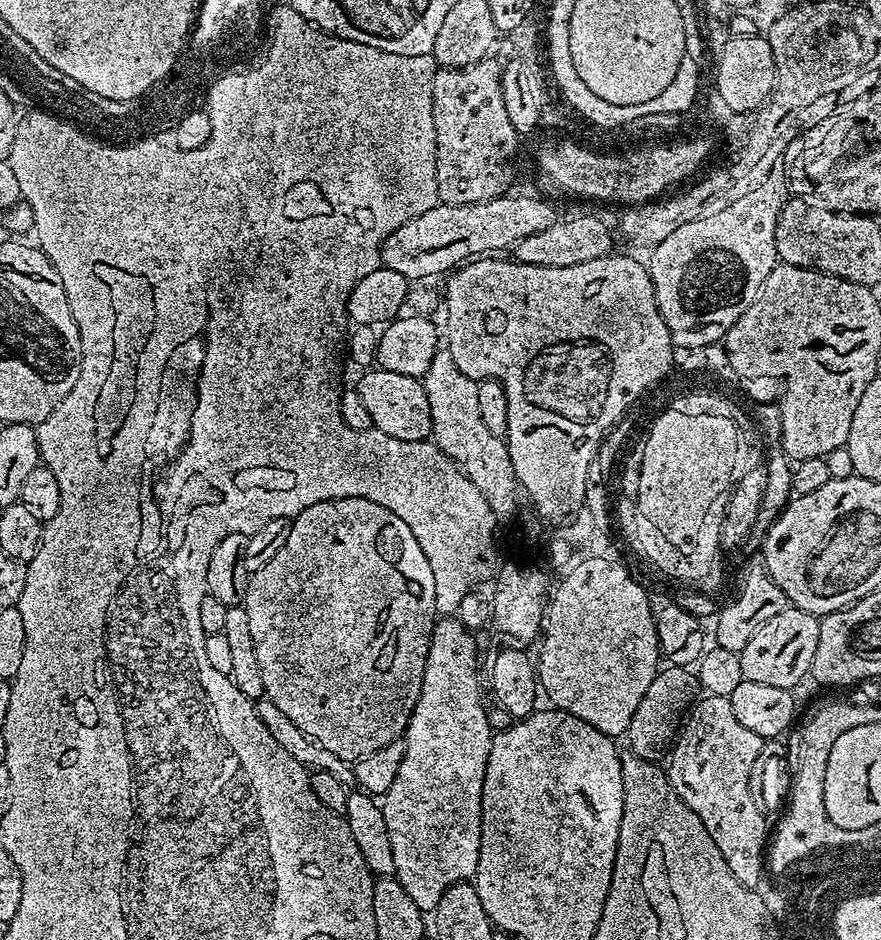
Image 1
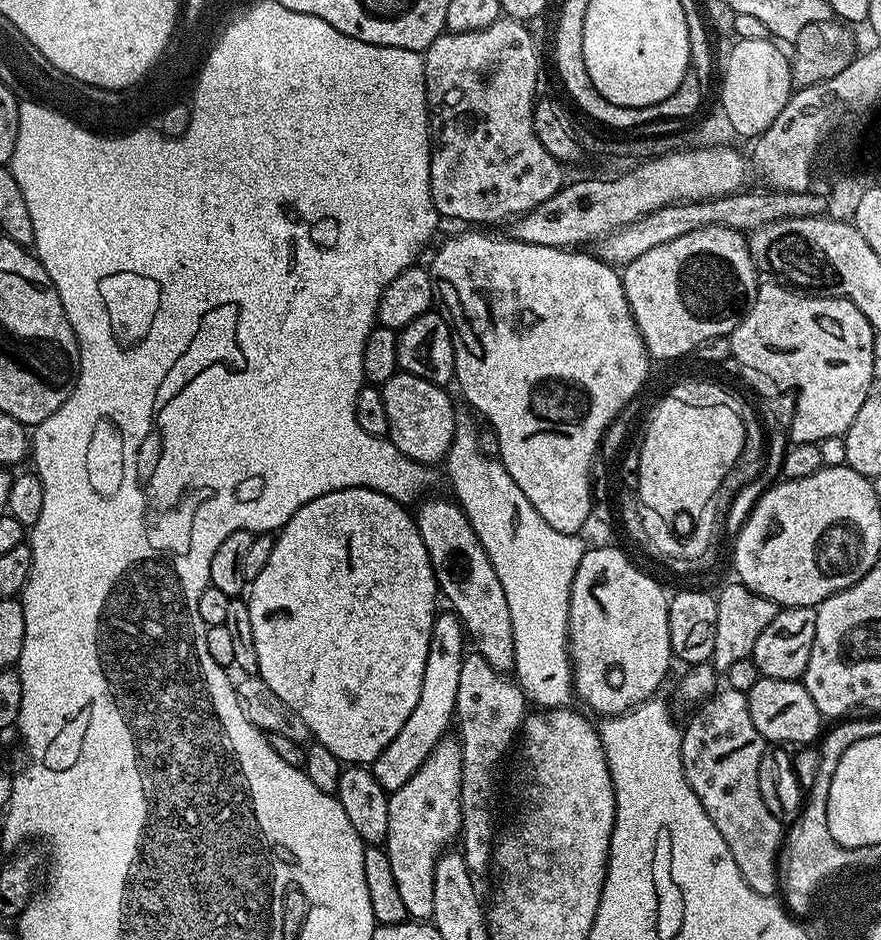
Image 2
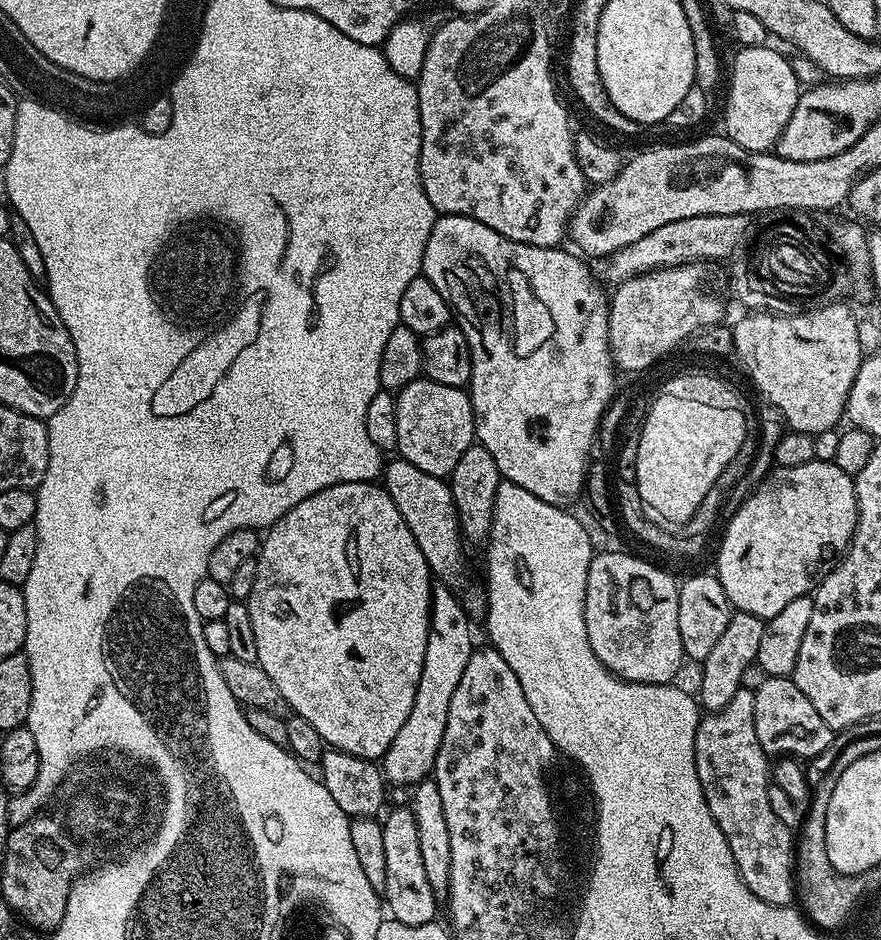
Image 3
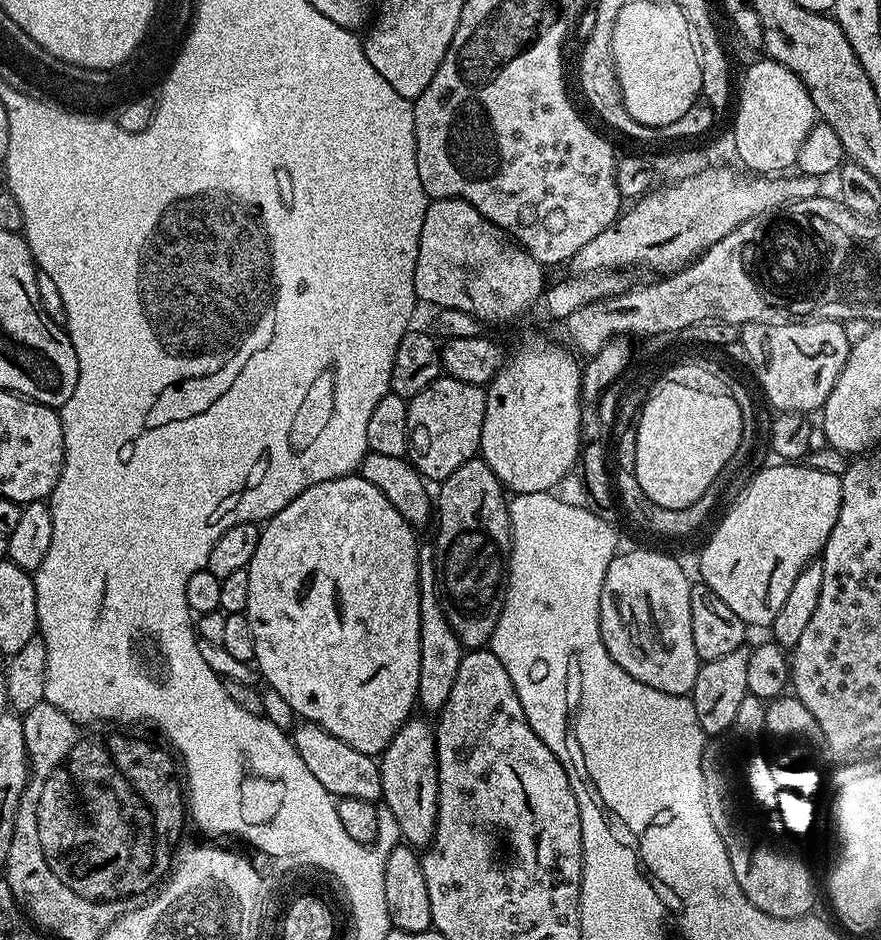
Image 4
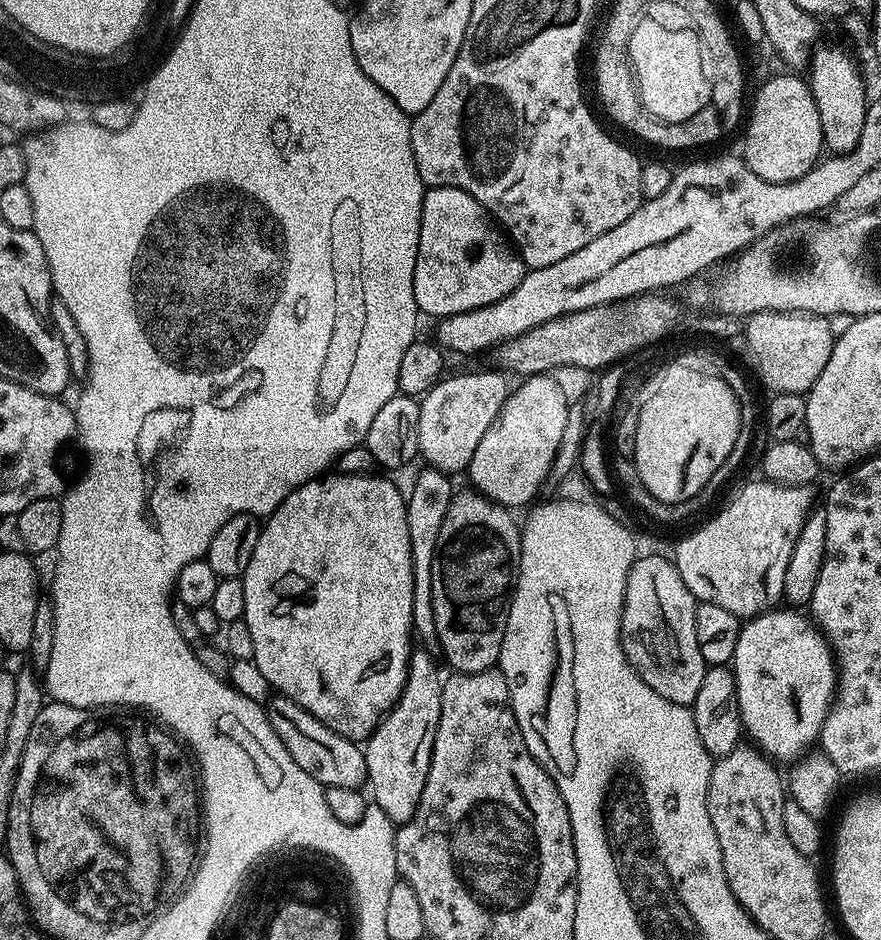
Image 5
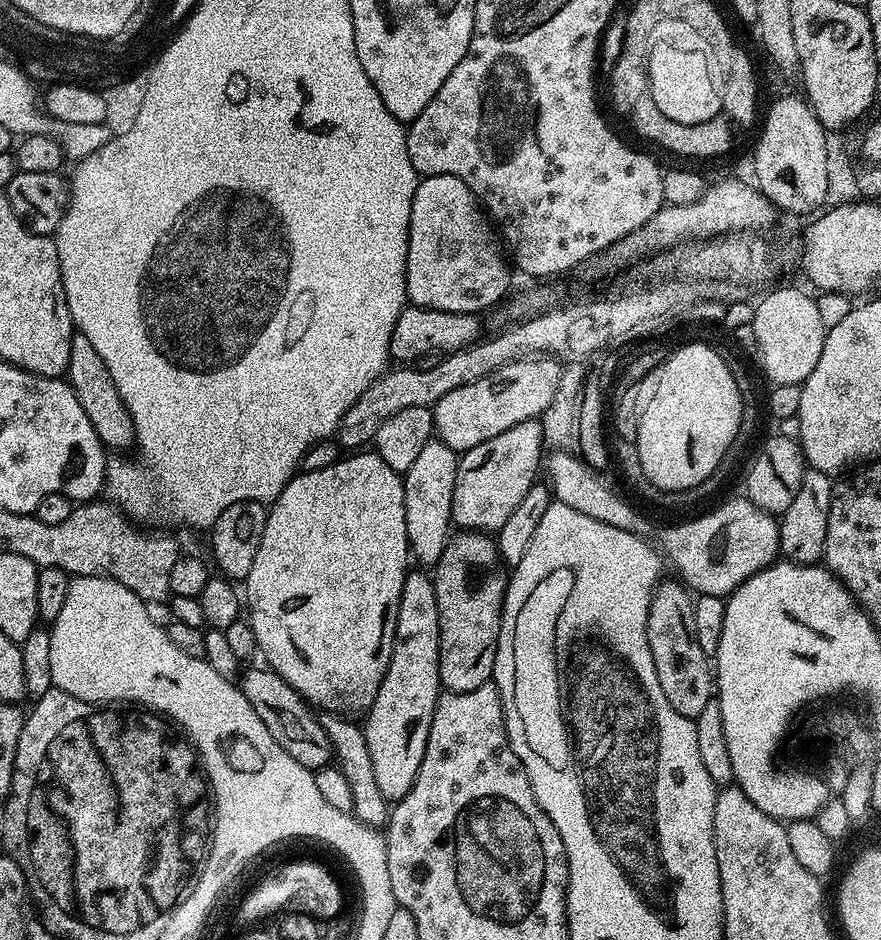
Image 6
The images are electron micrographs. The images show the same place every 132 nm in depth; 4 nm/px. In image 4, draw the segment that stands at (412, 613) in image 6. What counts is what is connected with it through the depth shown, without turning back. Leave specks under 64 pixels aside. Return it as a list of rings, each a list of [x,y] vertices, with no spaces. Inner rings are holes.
[[[409,718],[398,730],[398,734],[394,734],[378,763],[382,778],[382,804],[387,815],[392,816],[394,822],[398,822],[398,830],[405,845],[423,850],[432,843],[436,834],[436,734],[431,723],[416,719]]]

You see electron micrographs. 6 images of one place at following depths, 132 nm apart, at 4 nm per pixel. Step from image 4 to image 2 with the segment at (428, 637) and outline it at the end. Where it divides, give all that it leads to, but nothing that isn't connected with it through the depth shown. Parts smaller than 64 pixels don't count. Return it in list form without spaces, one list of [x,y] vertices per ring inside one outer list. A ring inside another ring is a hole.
[[[444,610],[439,613],[430,634],[430,650],[426,650],[426,674],[422,674],[422,694],[418,694],[418,706],[414,706],[414,714],[406,718],[406,726],[394,734],[394,742],[378,754],[370,767],[378,786],[389,794],[402,790],[418,768],[438,746],[438,742],[449,735],[456,714],[458,698],[458,678],[462,674],[462,662],[466,655],[466,633],[455,612]]]

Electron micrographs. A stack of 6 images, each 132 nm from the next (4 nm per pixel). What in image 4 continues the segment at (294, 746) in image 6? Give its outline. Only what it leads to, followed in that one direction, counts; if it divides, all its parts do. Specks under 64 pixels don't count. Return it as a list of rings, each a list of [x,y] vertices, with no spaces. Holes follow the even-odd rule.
[[[297,723],[291,738],[298,754],[302,754],[302,762],[306,762],[310,774],[314,774],[314,778],[318,778],[318,782],[322,782],[322,786],[326,786],[334,798],[362,798],[373,802],[381,799],[380,766],[373,757],[354,750],[354,746],[346,746],[342,738],[334,738],[334,734],[322,730],[316,724]]]

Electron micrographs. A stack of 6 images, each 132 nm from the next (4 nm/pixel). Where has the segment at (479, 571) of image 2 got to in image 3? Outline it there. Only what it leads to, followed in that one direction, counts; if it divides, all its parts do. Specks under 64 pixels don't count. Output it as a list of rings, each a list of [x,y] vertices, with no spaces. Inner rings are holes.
[[[403,458],[392,459],[382,469],[382,486],[390,494],[394,506],[398,506],[398,514],[402,514],[406,526],[410,526],[410,534],[414,534],[414,542],[418,542],[422,558],[426,558],[428,571],[439,583],[459,590],[460,605],[466,610],[469,620],[483,621],[488,610],[488,597],[481,585],[479,588],[476,584],[468,584],[468,556],[464,553],[466,541],[460,532],[449,481],[434,474],[426,474],[426,470],[418,470],[418,466]]]

